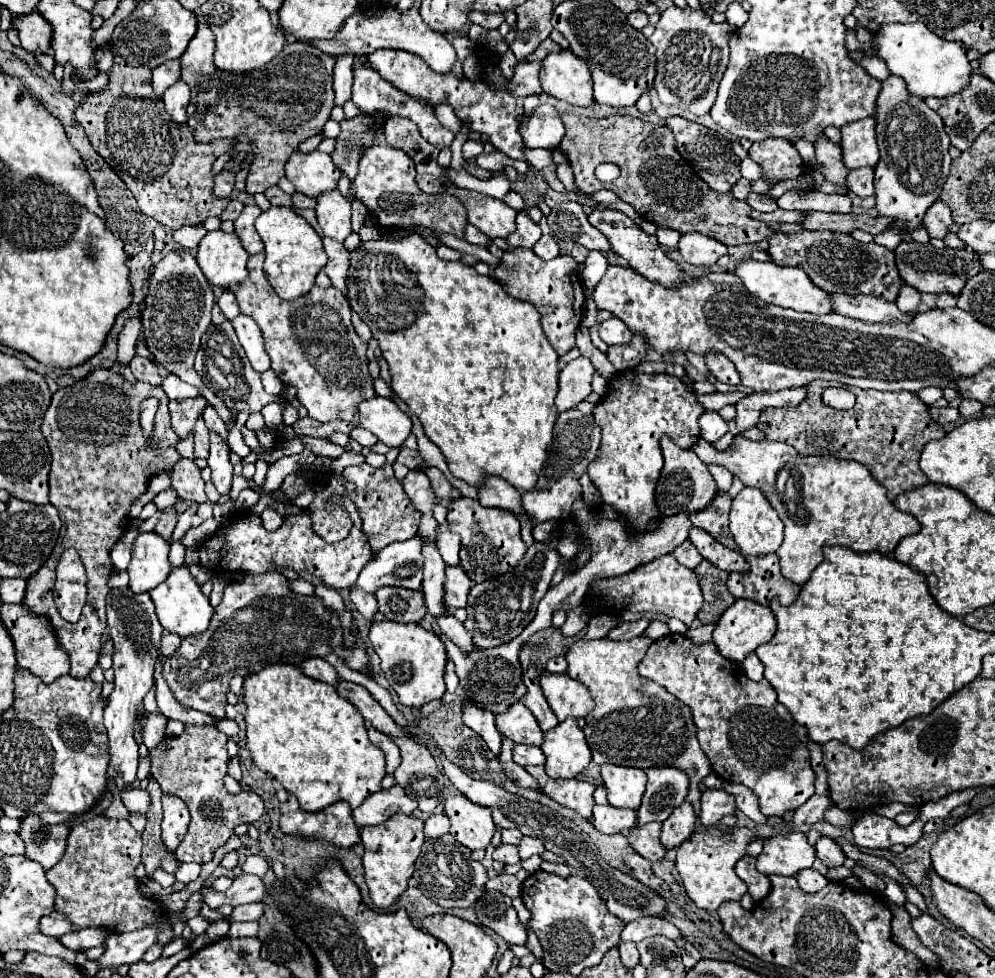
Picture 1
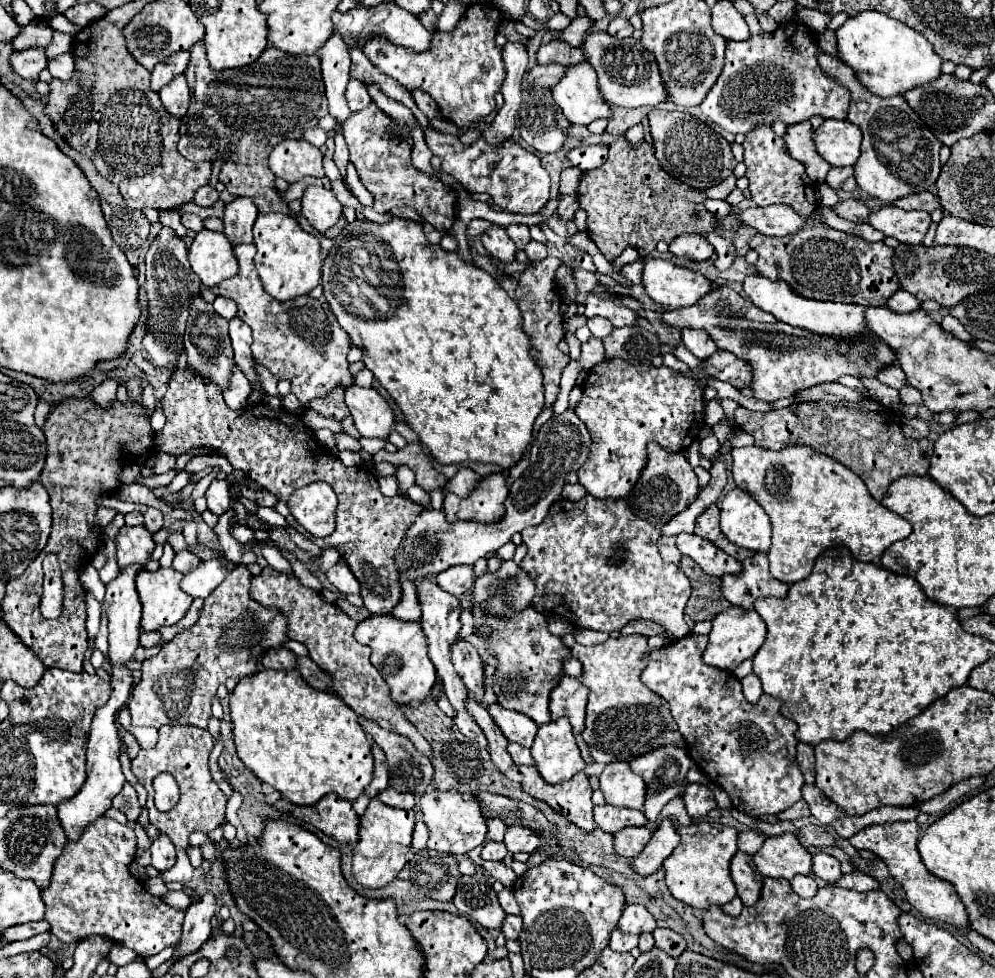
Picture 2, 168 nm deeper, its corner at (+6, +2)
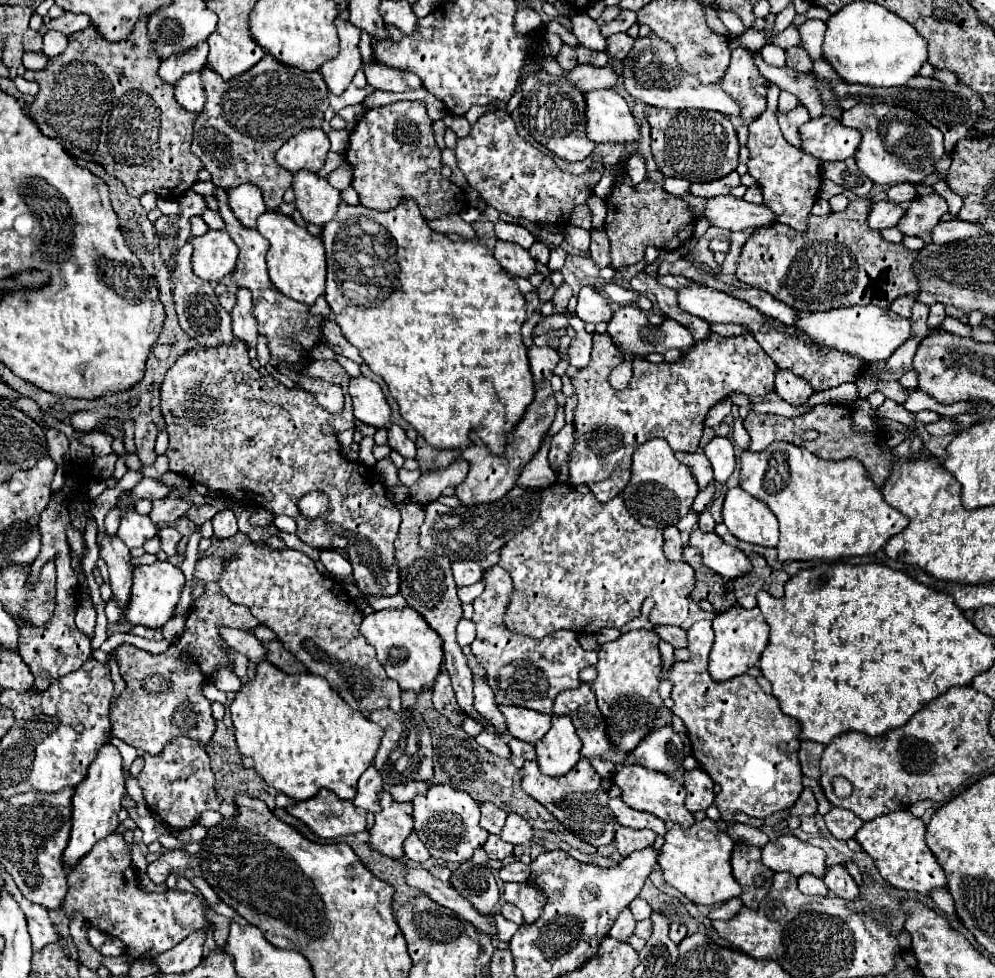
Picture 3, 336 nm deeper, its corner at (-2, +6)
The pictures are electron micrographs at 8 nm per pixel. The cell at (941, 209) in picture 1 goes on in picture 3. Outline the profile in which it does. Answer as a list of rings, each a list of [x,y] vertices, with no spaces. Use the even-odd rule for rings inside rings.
[[[904,182],[904,184],[894,184],[894,186],[890,186],[888,192],[886,192],[886,196],[888,196],[890,202],[902,204],[902,202],[914,200],[914,198],[916,198],[916,190],[914,190],[914,184],[906,184],[906,182]]]

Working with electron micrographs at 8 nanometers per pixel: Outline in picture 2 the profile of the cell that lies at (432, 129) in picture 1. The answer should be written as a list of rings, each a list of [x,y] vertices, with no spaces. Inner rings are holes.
[[[430,124],[424,130],[426,146],[434,156],[442,158],[442,170],[454,176],[470,192],[486,192],[492,200],[508,210],[520,214],[536,214],[546,202],[550,192],[548,172],[542,168],[536,154],[520,148],[514,140],[506,140],[506,148],[490,148],[482,138],[470,146],[462,146],[456,136],[444,134]]]

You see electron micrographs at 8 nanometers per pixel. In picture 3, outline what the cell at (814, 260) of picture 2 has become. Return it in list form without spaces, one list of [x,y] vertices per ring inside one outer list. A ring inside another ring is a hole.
[[[856,198],[852,200],[846,210],[832,212],[826,216],[810,216],[808,218],[808,232],[800,234],[784,224],[774,224],[768,228],[754,230],[746,240],[742,254],[738,258],[736,278],[752,288],[764,290],[776,300],[784,302],[794,310],[806,312],[828,312],[842,306],[866,306],[874,304],[878,308],[888,308],[900,296],[916,296],[920,292],[920,284],[916,274],[912,272],[912,264],[918,258],[916,252],[904,248],[902,244],[890,244],[882,238],[878,230],[870,230],[868,214],[872,208],[872,200]]]

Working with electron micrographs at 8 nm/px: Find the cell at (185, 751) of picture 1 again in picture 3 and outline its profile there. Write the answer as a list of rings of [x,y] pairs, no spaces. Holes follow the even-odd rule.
[[[186,736],[170,740],[164,750],[156,756],[144,754],[144,770],[138,776],[138,784],[144,792],[150,812],[158,814],[170,828],[184,830],[200,818],[204,810],[218,810],[220,802],[216,800],[214,774],[210,770],[210,758],[202,744],[188,740]]]

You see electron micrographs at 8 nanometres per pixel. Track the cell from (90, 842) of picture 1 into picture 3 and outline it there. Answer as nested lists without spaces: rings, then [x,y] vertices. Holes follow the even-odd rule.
[[[110,834],[100,840],[86,858],[68,872],[68,894],[62,908],[70,918],[74,912],[82,912],[92,926],[122,940],[132,960],[152,960],[180,944],[192,932],[212,928],[206,908],[196,894],[182,890],[166,890],[162,894],[140,890],[134,868],[130,866],[126,842],[120,834]]]

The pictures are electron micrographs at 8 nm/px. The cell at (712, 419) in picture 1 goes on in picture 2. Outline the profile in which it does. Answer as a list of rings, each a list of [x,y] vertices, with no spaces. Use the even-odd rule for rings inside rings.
[[[708,434],[706,438],[700,440],[700,454],[704,458],[714,460],[714,456],[718,454],[718,450],[720,450],[720,442],[718,442],[718,438],[714,434]]]

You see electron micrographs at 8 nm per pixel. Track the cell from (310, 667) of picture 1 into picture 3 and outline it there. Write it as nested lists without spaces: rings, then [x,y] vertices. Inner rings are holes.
[[[228,626],[218,628],[218,634],[222,634],[220,638],[226,640],[230,644],[230,648],[248,656],[248,660],[252,660],[252,662],[262,660],[262,644],[254,634],[250,634],[246,630],[238,630],[238,628],[228,628]]]

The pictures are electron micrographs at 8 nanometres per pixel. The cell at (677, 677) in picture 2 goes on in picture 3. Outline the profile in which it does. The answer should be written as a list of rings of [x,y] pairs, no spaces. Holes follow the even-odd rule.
[[[700,620],[688,630],[688,650],[690,650],[690,662],[676,662],[672,670],[672,700],[674,708],[672,712],[684,722],[688,730],[688,738],[692,742],[692,756],[696,758],[698,766],[712,778],[714,784],[722,786],[722,792],[716,796],[714,804],[720,810],[720,816],[730,826],[736,824],[736,814],[744,812],[750,818],[766,818],[776,812],[782,812],[798,800],[802,792],[802,770],[798,762],[798,728],[800,724],[786,718],[780,710],[780,704],[774,696],[768,696],[762,692],[758,682],[742,674],[734,680],[728,680],[726,684],[718,684],[708,676],[708,652],[712,648],[714,632],[710,620]]]

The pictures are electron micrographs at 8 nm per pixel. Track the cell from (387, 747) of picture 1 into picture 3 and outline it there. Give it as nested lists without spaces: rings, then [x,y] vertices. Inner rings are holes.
[[[370,766],[358,780],[358,792],[356,792],[354,804],[372,814],[380,812],[380,802],[378,802],[380,790],[382,790],[382,778],[378,776],[378,770]]]

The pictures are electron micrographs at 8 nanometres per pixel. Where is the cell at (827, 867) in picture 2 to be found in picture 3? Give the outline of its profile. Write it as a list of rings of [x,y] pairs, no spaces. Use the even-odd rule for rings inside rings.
[[[830,866],[826,876],[824,876],[824,882],[828,886],[830,892],[834,892],[838,898],[842,900],[848,900],[848,902],[854,902],[858,898],[858,886],[854,884],[854,880],[850,880],[850,874],[844,870],[844,866]]]

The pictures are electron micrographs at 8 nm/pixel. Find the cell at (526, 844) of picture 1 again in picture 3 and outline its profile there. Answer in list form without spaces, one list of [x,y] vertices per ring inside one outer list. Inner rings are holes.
[[[508,814],[500,836],[502,836],[502,840],[506,840],[510,844],[526,844],[526,842],[534,840],[530,824],[518,814]]]

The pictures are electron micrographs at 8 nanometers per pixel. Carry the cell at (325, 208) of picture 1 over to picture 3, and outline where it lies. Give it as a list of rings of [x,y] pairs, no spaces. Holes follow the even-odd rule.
[[[306,170],[294,174],[292,190],[296,194],[296,208],[302,218],[318,226],[330,222],[342,204],[340,192],[330,186],[328,180]]]

